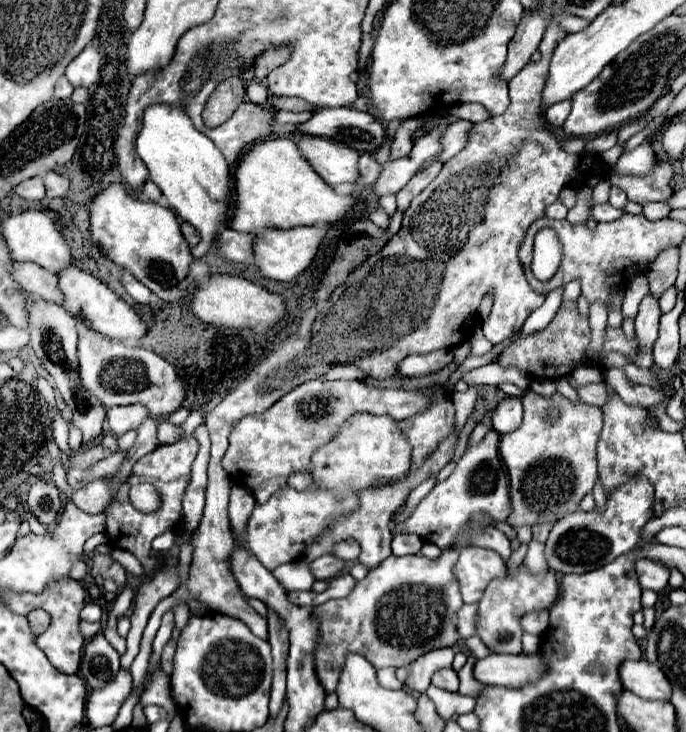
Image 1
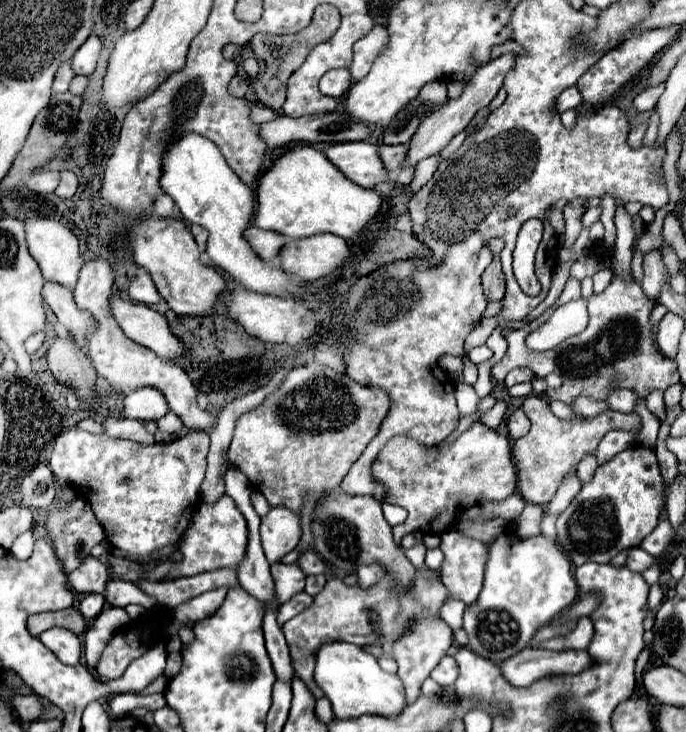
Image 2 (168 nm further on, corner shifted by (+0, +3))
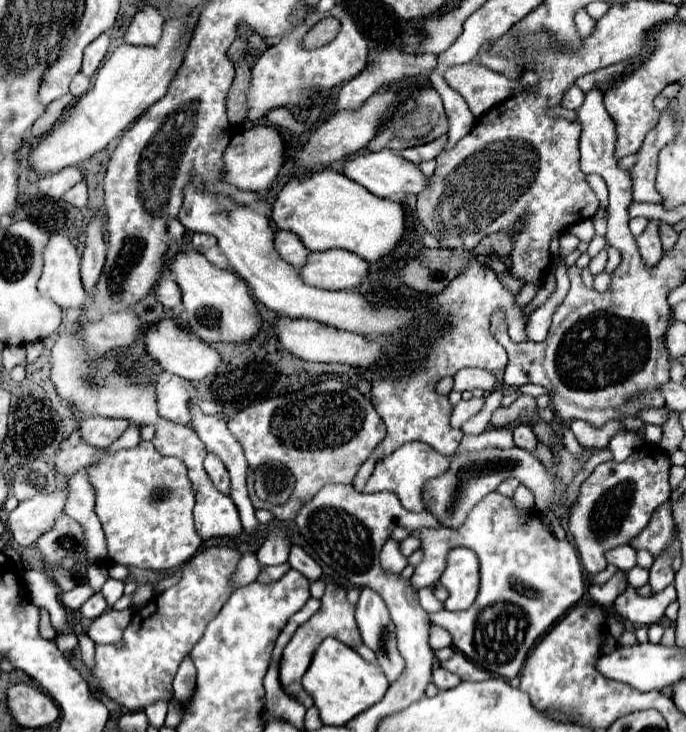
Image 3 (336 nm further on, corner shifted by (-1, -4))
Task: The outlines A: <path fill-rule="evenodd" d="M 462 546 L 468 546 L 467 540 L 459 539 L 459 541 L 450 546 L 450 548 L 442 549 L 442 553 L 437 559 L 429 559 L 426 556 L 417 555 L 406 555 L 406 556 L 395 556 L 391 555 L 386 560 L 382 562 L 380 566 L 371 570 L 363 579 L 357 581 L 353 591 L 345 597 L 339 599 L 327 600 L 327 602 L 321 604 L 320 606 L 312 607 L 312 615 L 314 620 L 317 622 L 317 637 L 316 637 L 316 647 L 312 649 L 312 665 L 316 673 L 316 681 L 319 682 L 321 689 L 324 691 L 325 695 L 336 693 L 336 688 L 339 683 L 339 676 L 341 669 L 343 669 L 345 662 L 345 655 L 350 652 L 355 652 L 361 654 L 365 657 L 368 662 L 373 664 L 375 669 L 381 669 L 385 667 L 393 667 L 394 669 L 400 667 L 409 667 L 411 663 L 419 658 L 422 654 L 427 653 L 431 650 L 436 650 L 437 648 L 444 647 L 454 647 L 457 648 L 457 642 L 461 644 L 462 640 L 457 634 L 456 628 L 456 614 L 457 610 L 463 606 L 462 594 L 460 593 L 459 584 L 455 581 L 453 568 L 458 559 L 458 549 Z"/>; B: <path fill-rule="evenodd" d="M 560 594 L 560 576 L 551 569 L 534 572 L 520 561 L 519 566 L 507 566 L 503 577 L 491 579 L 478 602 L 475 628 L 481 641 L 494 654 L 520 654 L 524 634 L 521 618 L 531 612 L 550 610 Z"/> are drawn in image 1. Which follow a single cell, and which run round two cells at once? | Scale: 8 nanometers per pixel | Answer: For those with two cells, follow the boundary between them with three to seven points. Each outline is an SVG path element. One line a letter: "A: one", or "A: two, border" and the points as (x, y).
A: one
B: one

